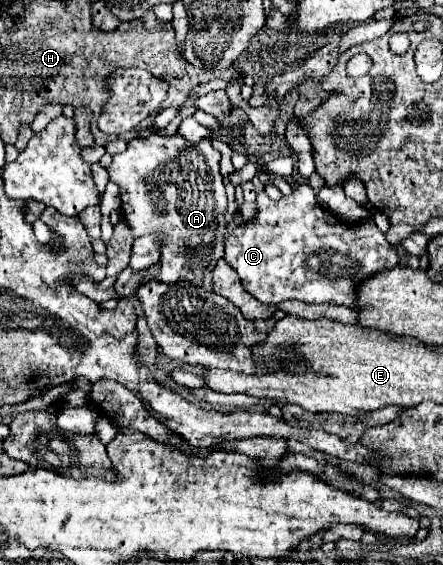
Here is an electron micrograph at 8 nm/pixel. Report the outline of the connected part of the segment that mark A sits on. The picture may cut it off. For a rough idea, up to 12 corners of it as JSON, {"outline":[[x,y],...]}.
{"outline":[[132,139],[114,155],[132,237],[212,291],[228,199],[210,141]]}

